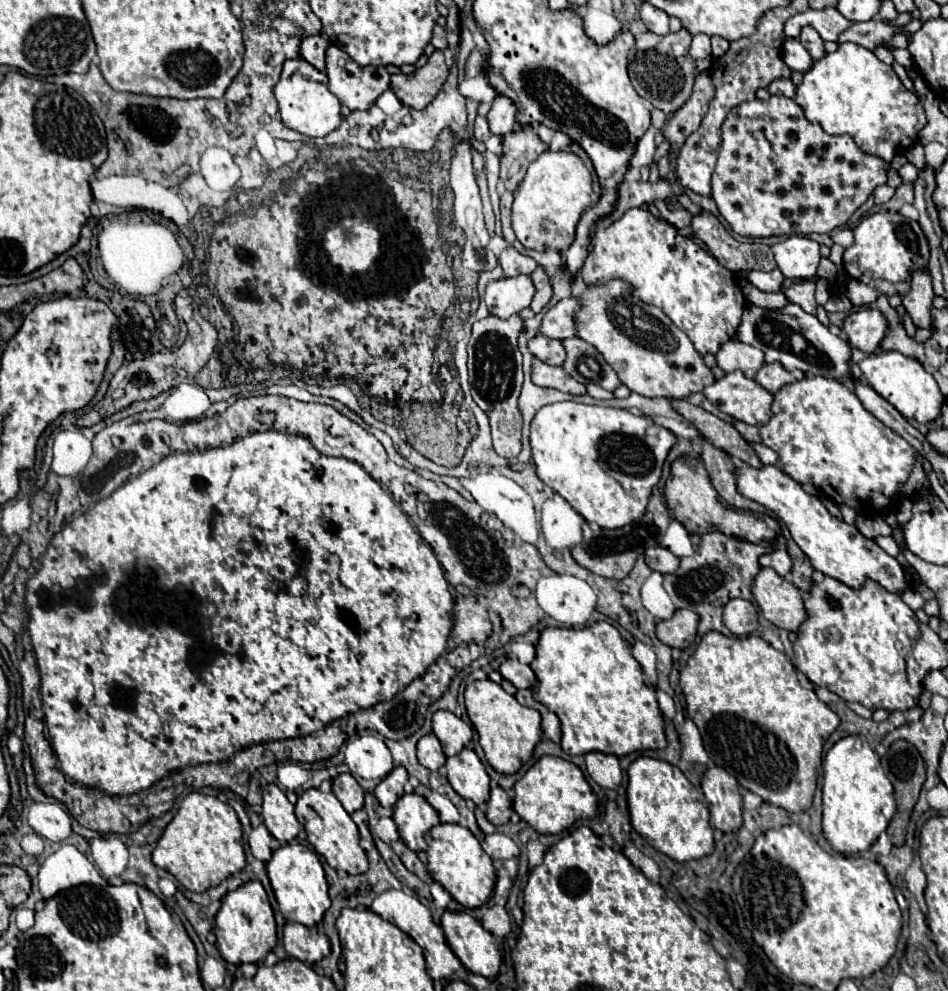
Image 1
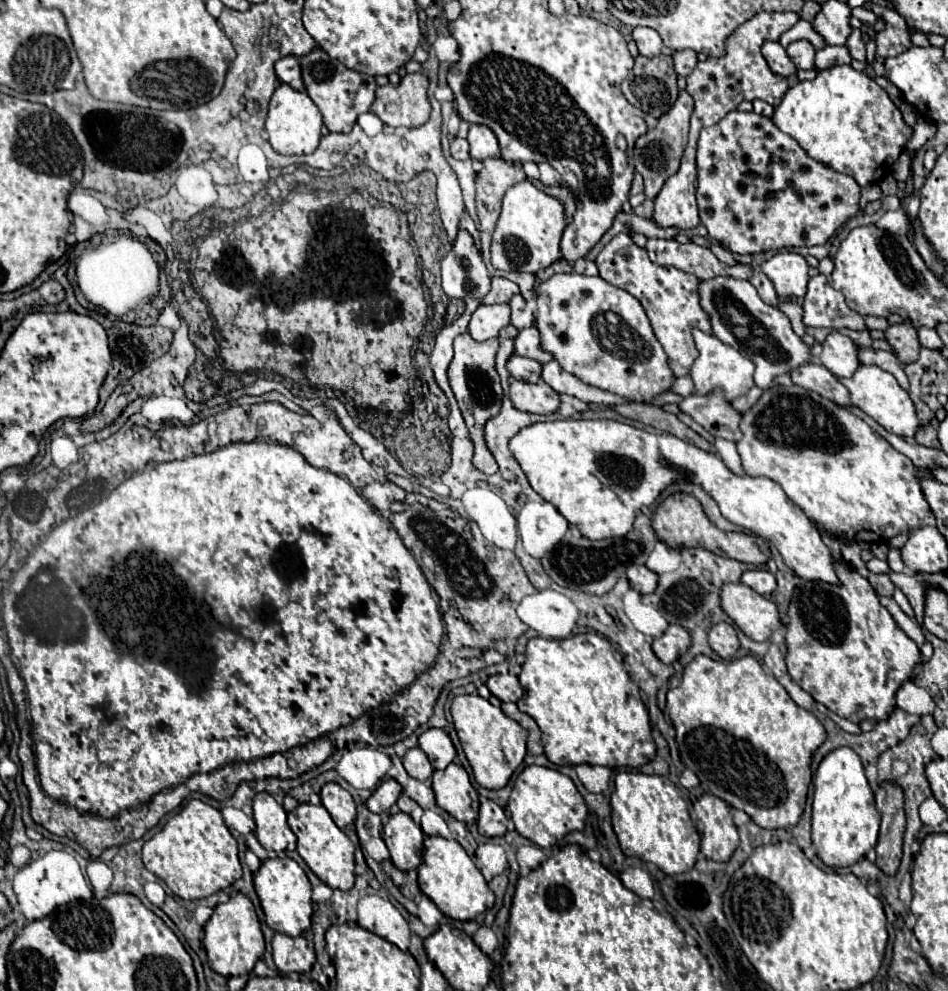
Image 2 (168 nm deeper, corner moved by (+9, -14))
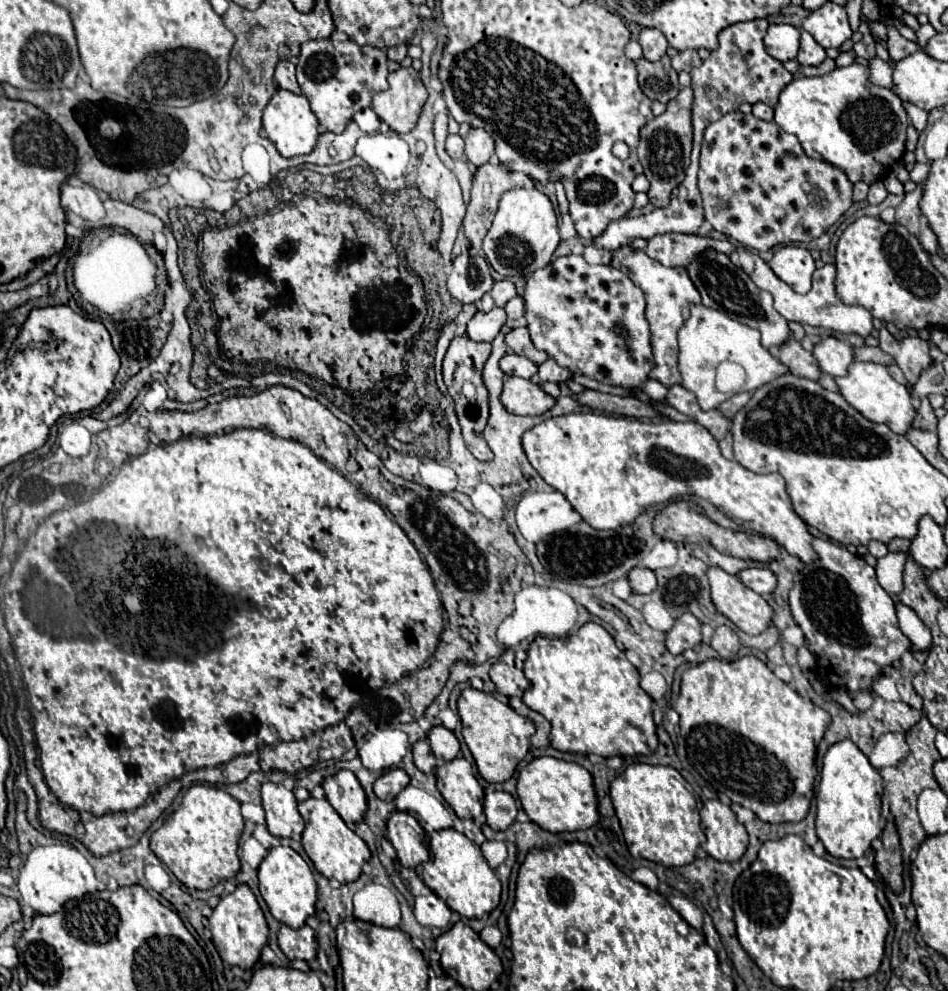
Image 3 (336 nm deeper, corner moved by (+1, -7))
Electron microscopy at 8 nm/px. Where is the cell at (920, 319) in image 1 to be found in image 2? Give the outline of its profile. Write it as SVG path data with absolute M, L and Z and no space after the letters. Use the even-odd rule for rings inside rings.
M905 319L897 325L887 327L885 337L887 337L889 345L895 349L895 355L899 357L899 361L911 363L913 359L917 359L921 345L917 339L917 327L913 325L911 319Z

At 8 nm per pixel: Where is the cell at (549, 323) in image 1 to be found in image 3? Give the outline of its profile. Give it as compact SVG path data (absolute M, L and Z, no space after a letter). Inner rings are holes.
M515 328L509 334L505 334L505 344L507 344L509 354L525 356L535 364L543 364L547 360L545 352L537 352L533 348L533 342L529 340L529 330L527 328Z

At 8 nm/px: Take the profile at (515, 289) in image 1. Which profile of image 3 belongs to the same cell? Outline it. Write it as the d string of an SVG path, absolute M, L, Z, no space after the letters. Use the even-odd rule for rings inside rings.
M493 308L493 312L477 312L469 324L465 336L473 342L491 342L499 332L501 326L505 324L505 310L503 308Z

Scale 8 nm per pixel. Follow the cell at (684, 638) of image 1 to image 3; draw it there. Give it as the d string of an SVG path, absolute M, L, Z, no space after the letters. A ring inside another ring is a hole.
M685 612L667 632L667 650L681 654L687 648L697 648L701 644L701 638L701 622L691 612Z

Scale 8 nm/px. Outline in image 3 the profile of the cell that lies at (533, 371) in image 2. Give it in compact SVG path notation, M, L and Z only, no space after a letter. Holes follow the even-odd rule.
M505 354L499 362L499 368L507 376L519 376L527 380L537 374L537 364L533 364L531 360L525 360L525 356L513 356L513 354Z

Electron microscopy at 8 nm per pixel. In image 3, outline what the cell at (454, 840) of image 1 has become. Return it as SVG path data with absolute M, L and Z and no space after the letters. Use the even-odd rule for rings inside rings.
M447 828L437 830L427 836L427 846L431 852L431 858L423 864L423 882L449 904L451 910L459 912L465 918L483 918L499 904L501 894L501 882L495 874L495 870L489 868L485 862L481 850L477 844L473 844L465 834Z

